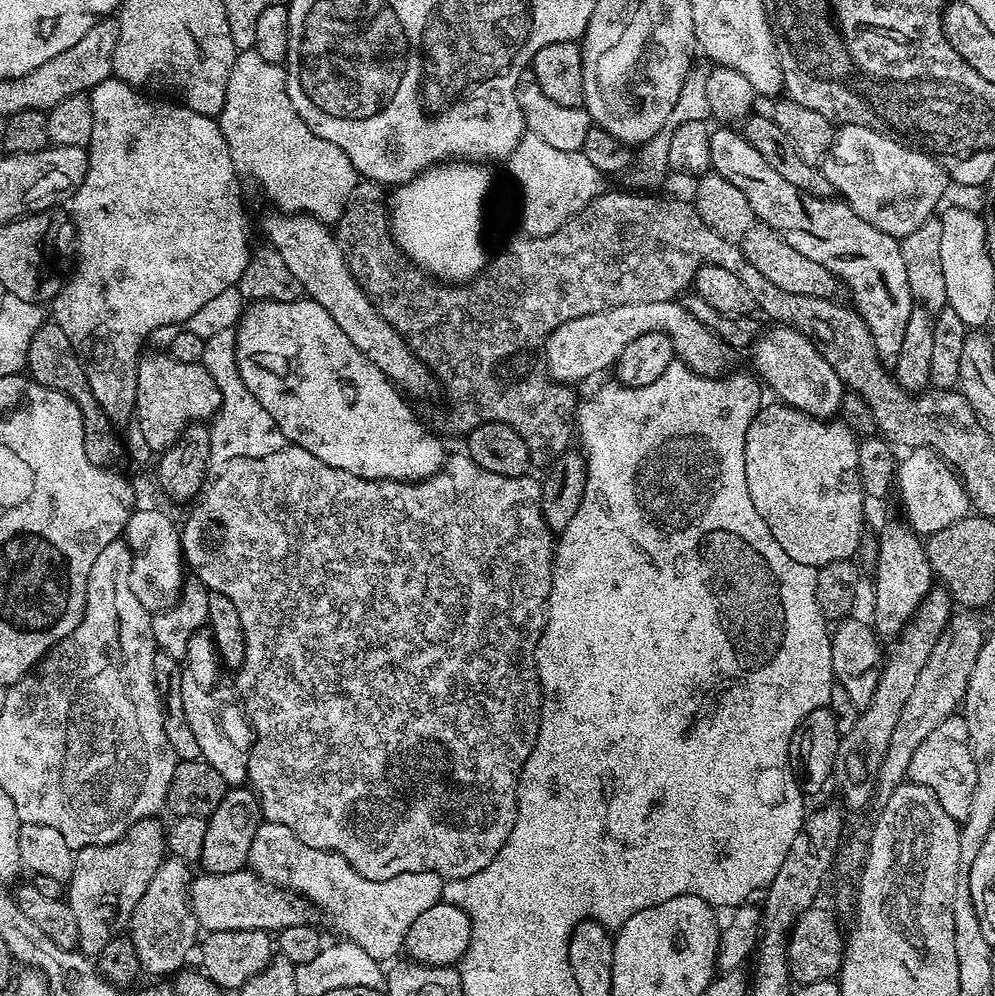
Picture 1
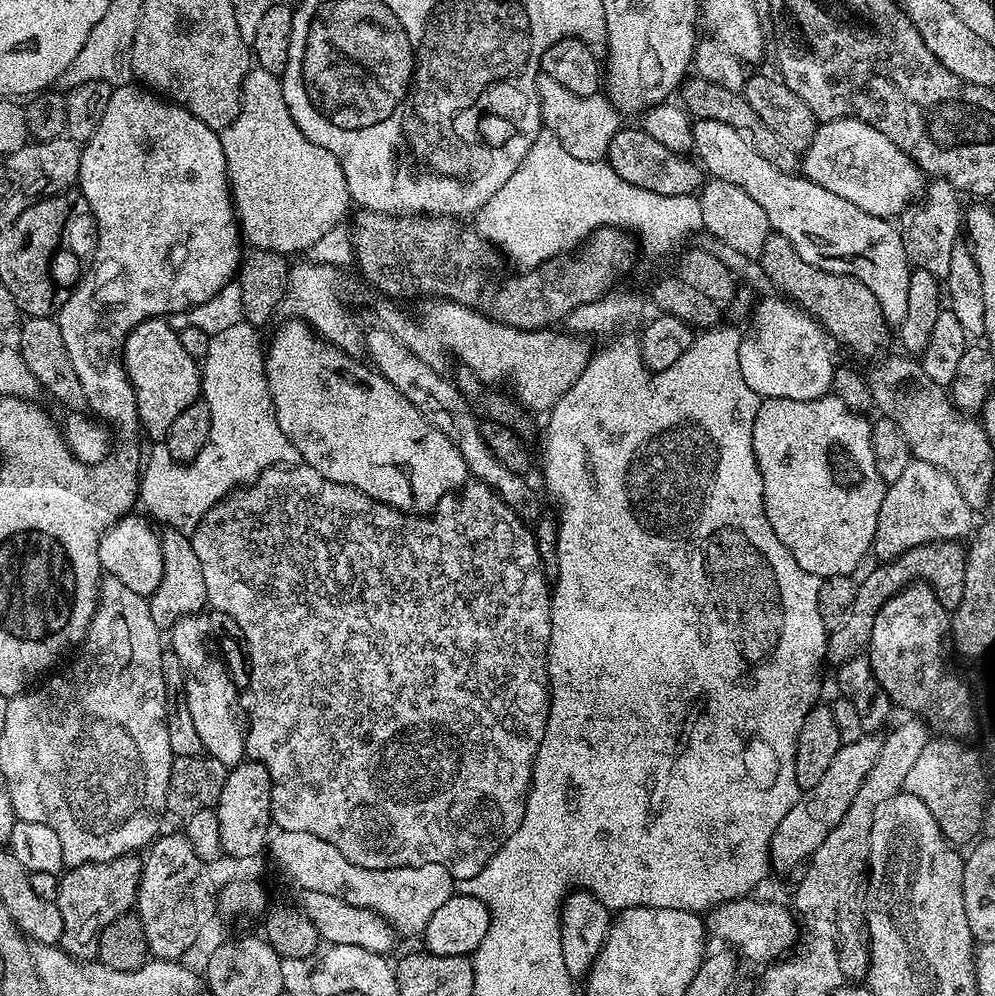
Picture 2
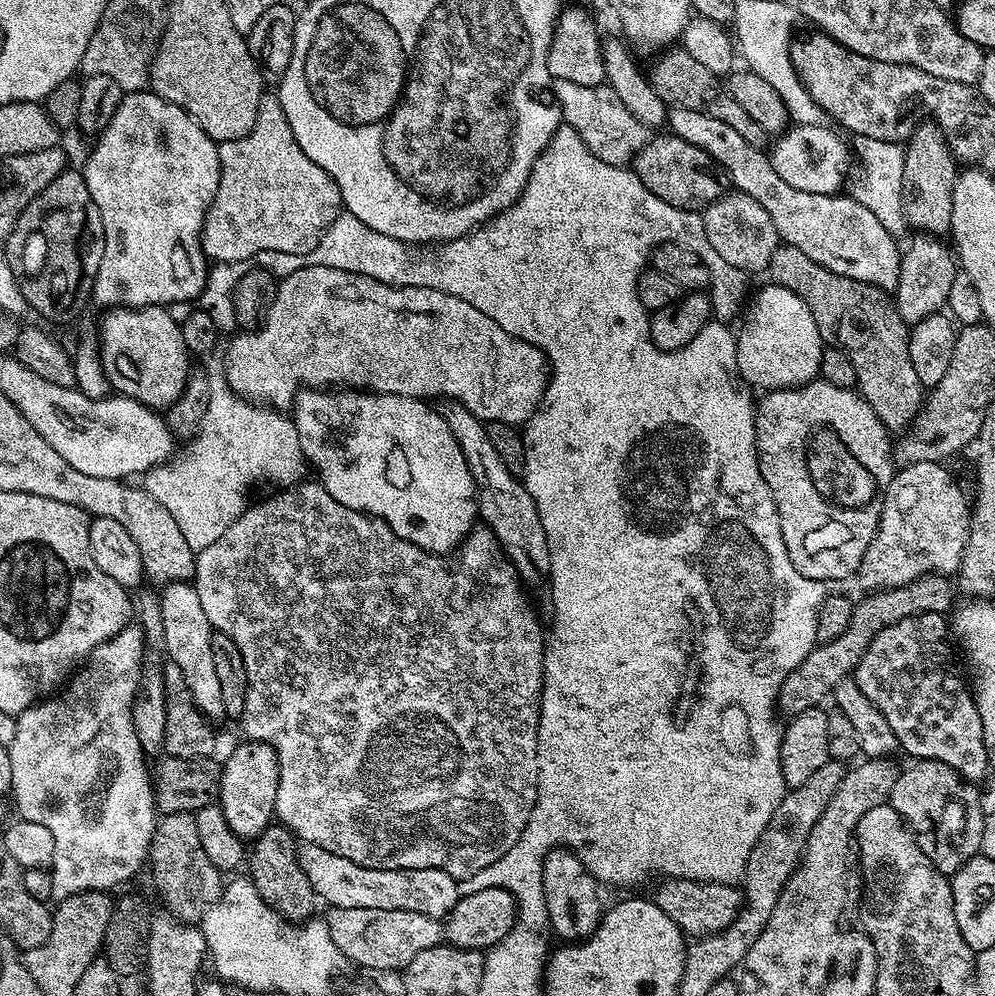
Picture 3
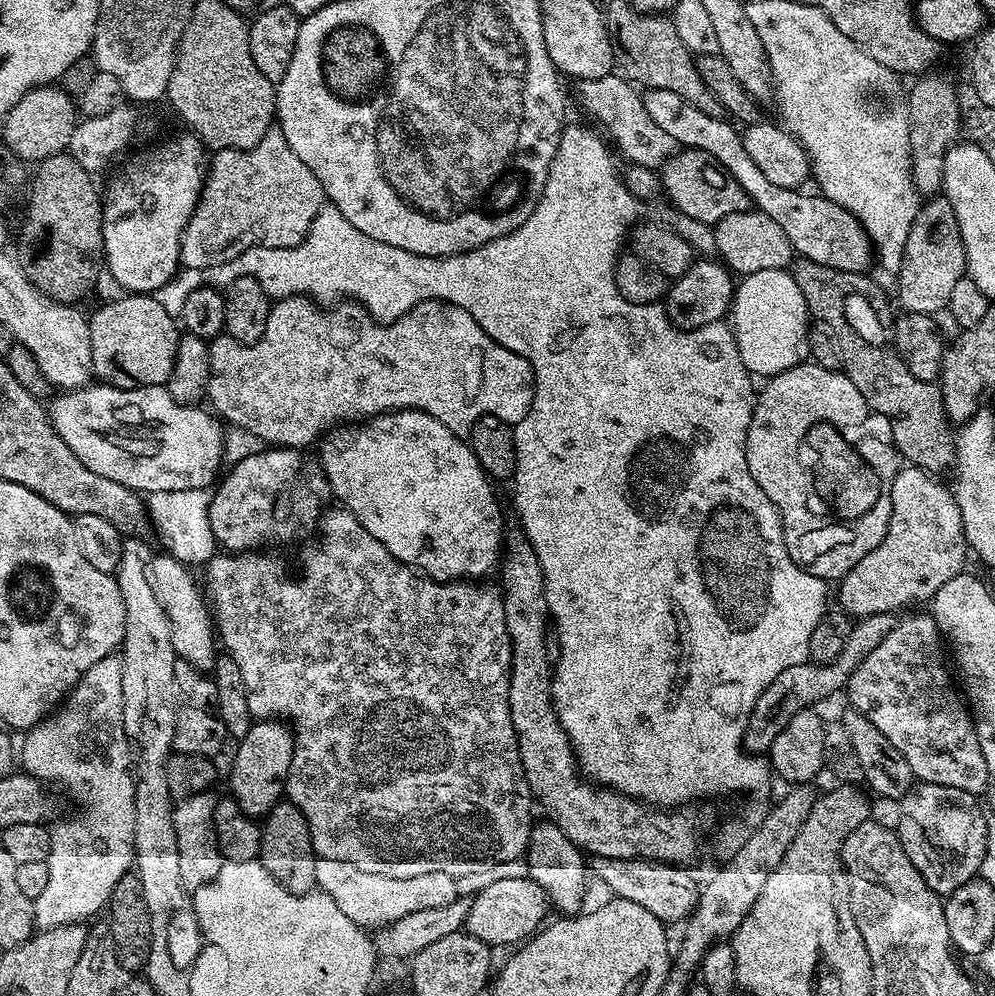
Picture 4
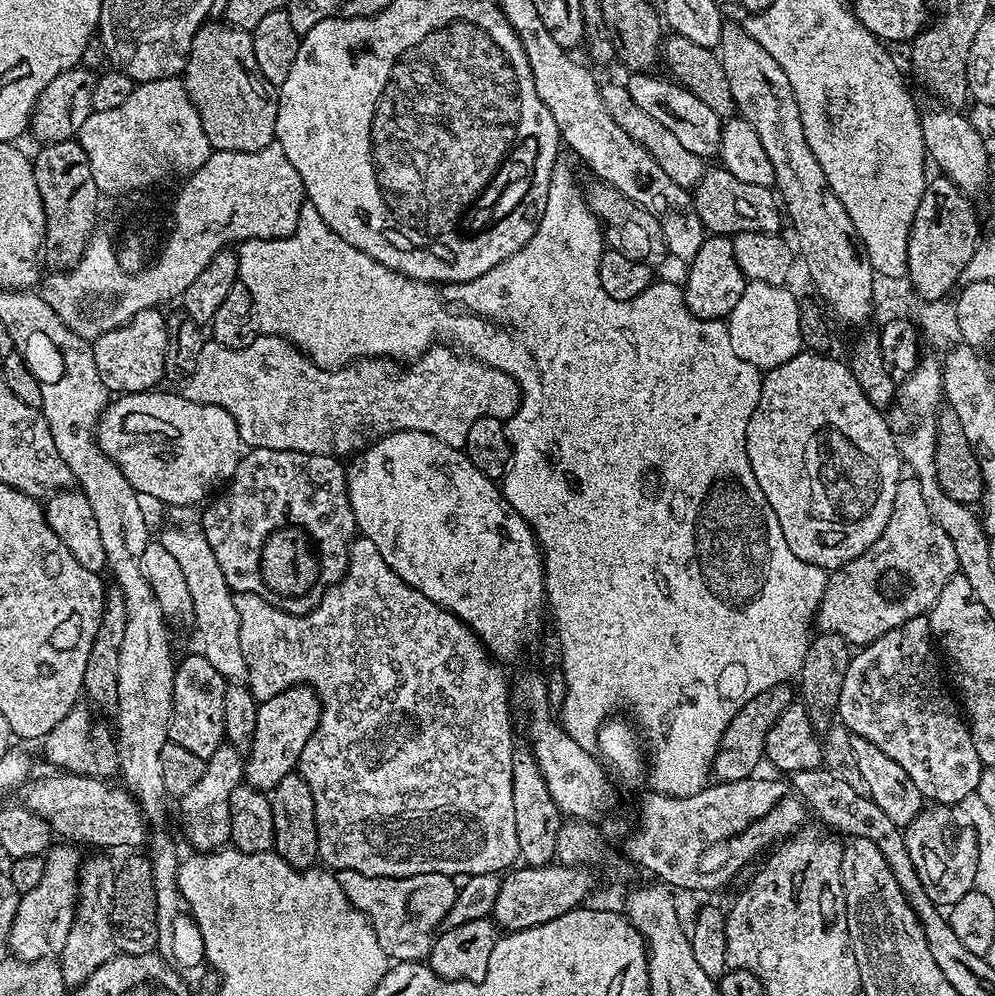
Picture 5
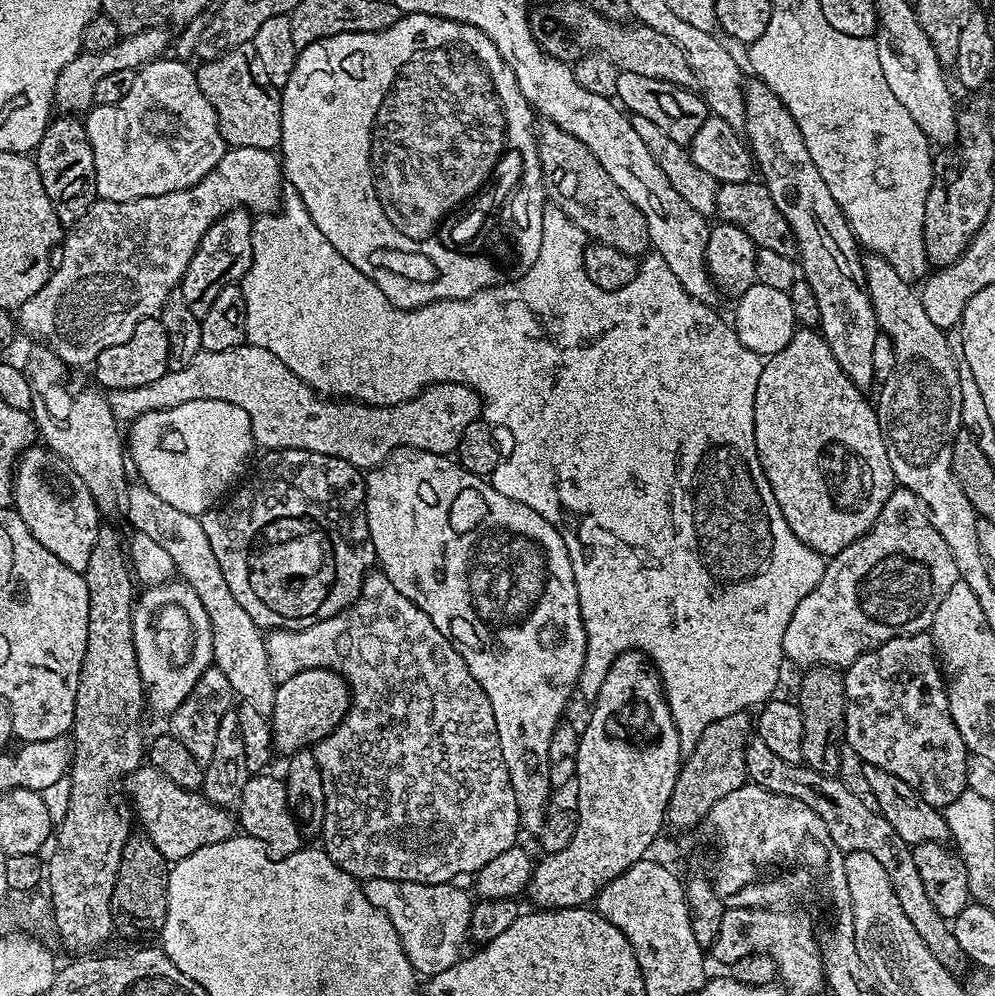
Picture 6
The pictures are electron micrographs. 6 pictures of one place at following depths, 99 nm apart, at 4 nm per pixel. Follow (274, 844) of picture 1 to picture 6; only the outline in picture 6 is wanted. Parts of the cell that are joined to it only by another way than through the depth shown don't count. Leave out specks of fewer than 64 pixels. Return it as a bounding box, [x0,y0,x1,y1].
[363,878,473,977]

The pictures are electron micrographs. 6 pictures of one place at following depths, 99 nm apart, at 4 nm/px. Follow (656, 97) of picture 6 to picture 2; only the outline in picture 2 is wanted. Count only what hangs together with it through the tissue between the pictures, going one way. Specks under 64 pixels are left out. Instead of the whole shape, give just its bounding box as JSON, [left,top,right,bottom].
[692,120,913,326]

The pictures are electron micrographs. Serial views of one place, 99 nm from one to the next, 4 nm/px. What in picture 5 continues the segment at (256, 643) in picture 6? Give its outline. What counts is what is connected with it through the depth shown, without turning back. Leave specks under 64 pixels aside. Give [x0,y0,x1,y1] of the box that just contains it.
[158,528,247,682]

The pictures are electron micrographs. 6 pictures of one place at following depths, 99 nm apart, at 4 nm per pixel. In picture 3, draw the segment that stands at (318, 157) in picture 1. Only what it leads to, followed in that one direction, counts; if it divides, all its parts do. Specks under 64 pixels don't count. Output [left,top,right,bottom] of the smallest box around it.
[200,94,342,263]

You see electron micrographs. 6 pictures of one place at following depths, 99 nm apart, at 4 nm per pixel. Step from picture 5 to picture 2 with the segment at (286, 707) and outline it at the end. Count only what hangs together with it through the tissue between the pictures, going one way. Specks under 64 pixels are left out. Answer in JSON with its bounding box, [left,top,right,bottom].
[216,759,273,860]

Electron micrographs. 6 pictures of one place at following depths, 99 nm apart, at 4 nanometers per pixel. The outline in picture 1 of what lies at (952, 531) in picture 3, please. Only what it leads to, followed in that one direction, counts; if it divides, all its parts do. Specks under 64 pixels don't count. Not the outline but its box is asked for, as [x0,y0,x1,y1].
[894,448,970,538]

